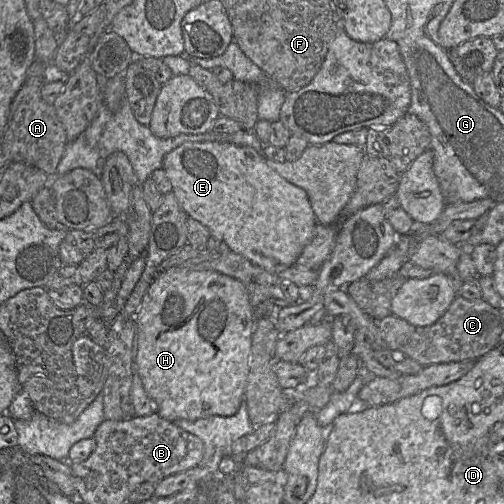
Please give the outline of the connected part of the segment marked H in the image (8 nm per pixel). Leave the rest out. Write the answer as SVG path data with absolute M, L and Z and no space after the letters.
M172 267L157 273L145 292L140 307L134 316L134 339L132 361L143 384L147 396L153 401L156 413L163 419L175 423L178 420L195 421L210 416L228 417L236 414L244 400L249 360L251 354L254 318L246 287L233 277L210 270L193 270L185 267Z

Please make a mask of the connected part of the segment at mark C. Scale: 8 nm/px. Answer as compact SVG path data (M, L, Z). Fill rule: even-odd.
M457 296L445 313L430 326L415 326L395 315L376 320L385 347L401 352L423 367L431 364L474 360L499 345L502 333L500 309L482 298L467 300Z

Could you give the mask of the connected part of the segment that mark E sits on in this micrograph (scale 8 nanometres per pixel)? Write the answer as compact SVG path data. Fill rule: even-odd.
M186 142L170 151L162 168L180 207L231 251L269 272L295 264L315 236L317 219L306 192L267 165L262 153L229 142Z

